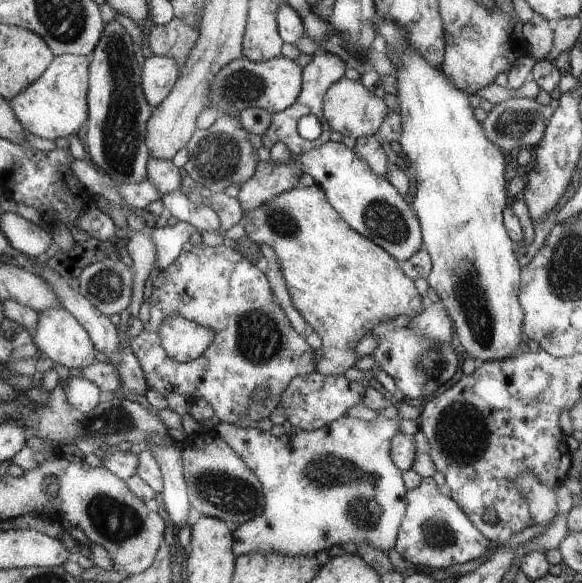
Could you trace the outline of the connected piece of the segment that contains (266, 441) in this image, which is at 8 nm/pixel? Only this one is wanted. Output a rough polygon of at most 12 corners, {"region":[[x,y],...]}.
{"region":[[400,415],[272,436],[217,422],[262,514],[237,556],[389,553],[408,513]]}

